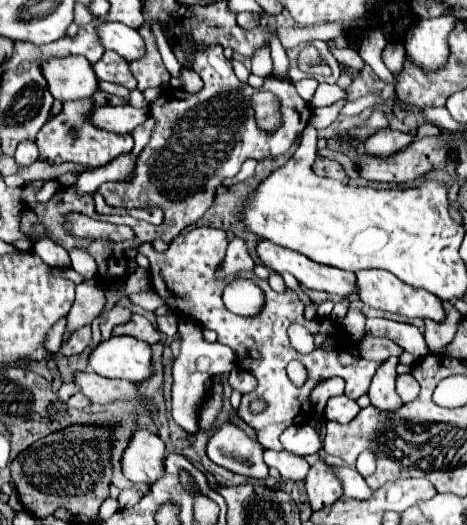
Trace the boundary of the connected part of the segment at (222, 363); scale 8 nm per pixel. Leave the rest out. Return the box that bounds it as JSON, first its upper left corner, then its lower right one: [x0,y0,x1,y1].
[171,319,235,435]

